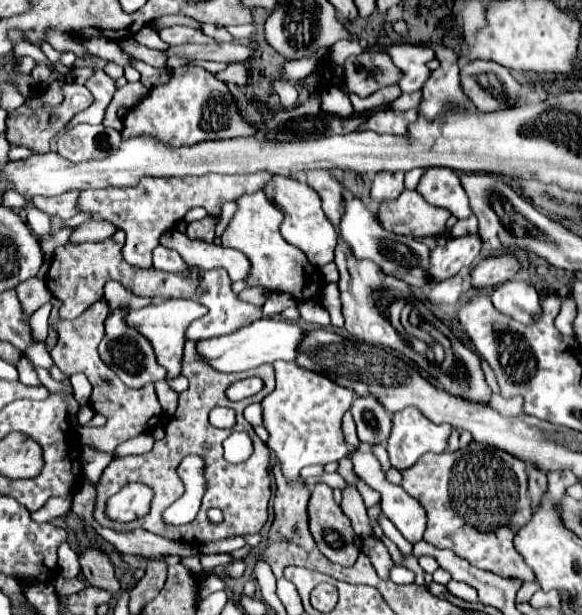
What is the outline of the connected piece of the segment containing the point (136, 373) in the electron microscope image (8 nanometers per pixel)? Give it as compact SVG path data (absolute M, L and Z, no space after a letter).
M112 311L108 315L108 319L106 319L106 337L100 343L100 357L128 387L138 389L138 387L144 387L146 383L156 383L156 381L164 379L166 369L162 369L156 363L156 357L154 357L154 351L152 351L150 343L140 333L136 333L134 329L130 329L124 323L126 313L128 311Z

